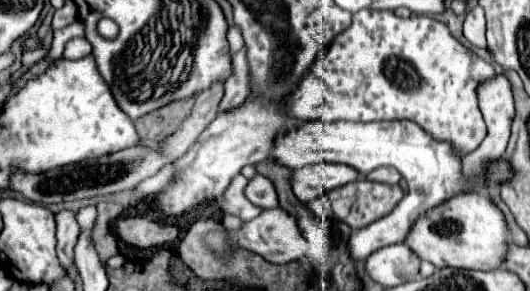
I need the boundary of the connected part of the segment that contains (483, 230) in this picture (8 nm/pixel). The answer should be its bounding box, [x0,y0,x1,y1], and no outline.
[404,193,512,271]

